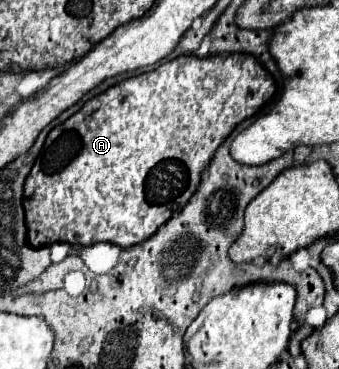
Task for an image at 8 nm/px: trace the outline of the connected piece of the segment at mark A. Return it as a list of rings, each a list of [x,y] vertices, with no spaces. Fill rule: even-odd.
[[[185,54],[91,98],[77,114],[49,132],[25,180],[23,208],[29,244],[49,246],[65,242],[71,246],[91,246],[109,242],[129,248],[151,238],[195,194],[201,172],[217,146],[239,122],[257,114],[275,96],[275,90],[271,74],[251,54],[205,58]]]

